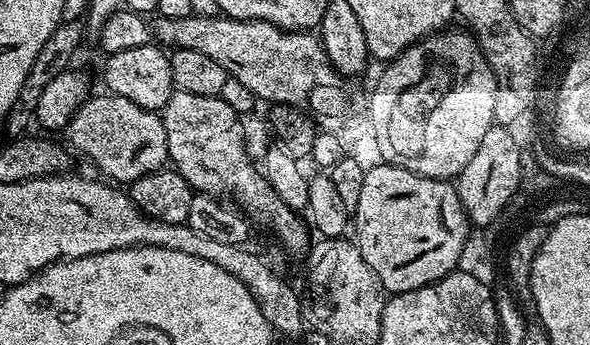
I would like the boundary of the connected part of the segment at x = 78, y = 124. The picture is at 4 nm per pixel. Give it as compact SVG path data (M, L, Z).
M91 96L76 111L76 115L64 130L64 136L70 140L69 148L75 154L77 154L76 152L83 153L103 173L99 173L103 178L114 183L122 183L118 181L129 183L163 168L168 161L168 139L164 135L164 123L161 116L155 110L140 107L123 97L105 96Z

